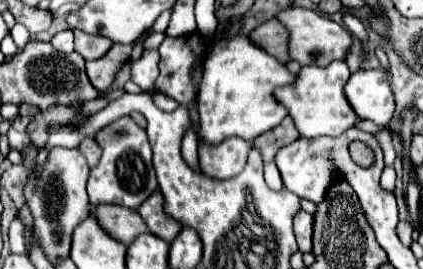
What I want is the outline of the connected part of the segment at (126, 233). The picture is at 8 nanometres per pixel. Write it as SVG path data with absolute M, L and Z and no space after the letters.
M102 205L94 211L94 219L98 225L120 243L130 245L140 233L146 231L146 223L136 213L136 209L126 209L118 205Z

